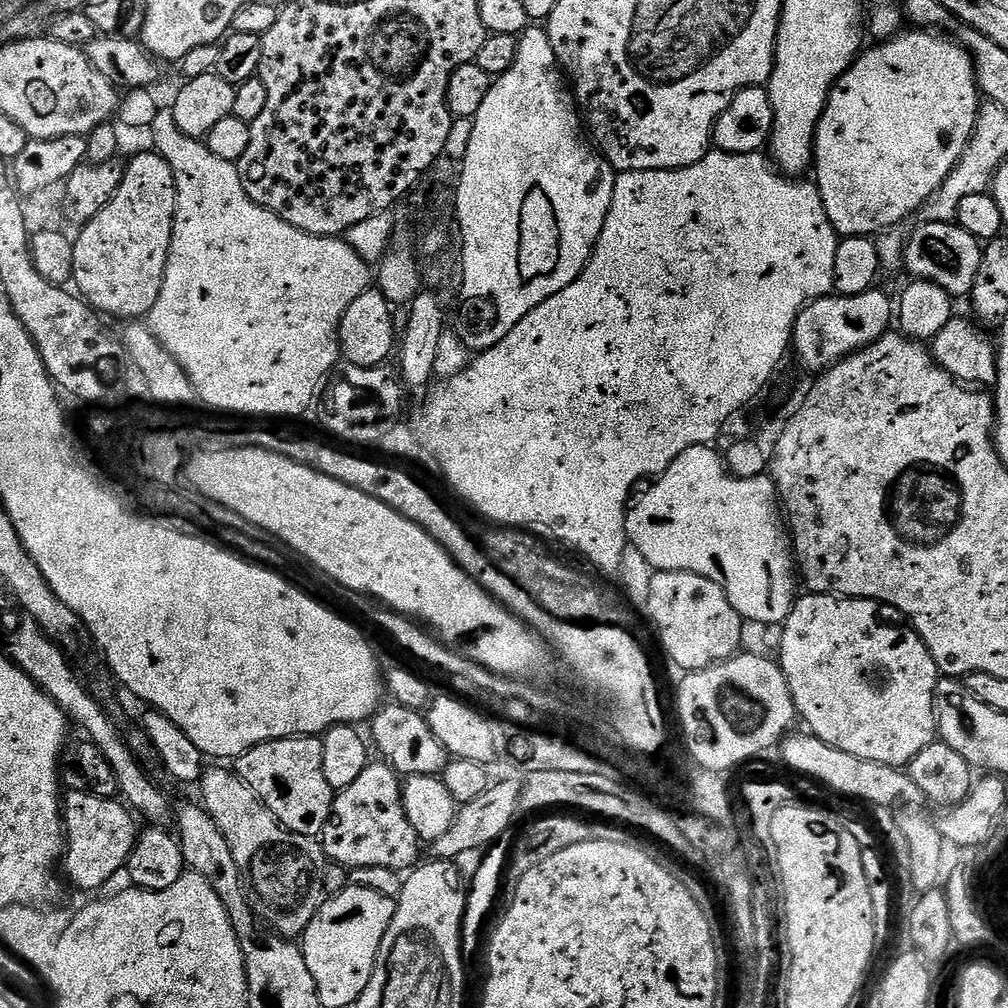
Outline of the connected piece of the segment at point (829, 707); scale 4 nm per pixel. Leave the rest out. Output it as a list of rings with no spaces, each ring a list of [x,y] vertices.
[[[804,594],[797,599],[790,614],[784,619],[782,631],[778,637],[780,656],[778,663],[784,671],[792,701],[796,707],[797,717],[808,723],[807,731],[817,736],[822,742],[842,750],[846,754],[854,754],[854,758],[866,758],[870,762],[885,764],[891,768],[903,769],[927,744],[937,739],[936,715],[934,714],[934,698],[936,697],[936,681],[938,669],[930,650],[922,642],[922,638],[911,626],[903,623],[891,624],[880,617],[881,605],[874,600],[857,600],[855,598],[841,598],[835,594]]]

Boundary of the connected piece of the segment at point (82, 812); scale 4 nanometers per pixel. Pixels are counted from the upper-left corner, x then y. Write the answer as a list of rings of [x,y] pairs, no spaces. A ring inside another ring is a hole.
[[[74,791],[63,797],[62,832],[66,843],[62,848],[62,872],[68,875],[74,887],[92,892],[127,865],[136,845],[136,823],[137,817],[119,799]]]

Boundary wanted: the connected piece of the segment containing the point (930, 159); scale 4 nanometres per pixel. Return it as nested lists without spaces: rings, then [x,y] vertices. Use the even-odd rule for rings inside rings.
[[[911,30],[897,34],[891,40],[877,43],[877,48],[872,48],[857,56],[850,67],[841,74],[832,93],[824,107],[822,118],[816,127],[816,143],[814,145],[814,183],[820,191],[822,206],[826,206],[826,214],[834,226],[834,230],[841,237],[867,236],[883,233],[885,230],[895,229],[911,212],[916,212],[925,207],[928,201],[940,191],[944,179],[955,170],[964,155],[968,144],[972,141],[972,133],[976,131],[976,118],[982,103],[982,93],[976,82],[976,65],[974,57],[968,49],[956,43],[955,39],[944,34],[937,34],[932,30]]]

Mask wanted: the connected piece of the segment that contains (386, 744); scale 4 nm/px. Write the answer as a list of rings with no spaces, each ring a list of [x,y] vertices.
[[[388,702],[371,717],[371,724],[370,740],[375,751],[377,748],[384,755],[381,757],[391,764],[401,777],[435,776],[443,773],[445,766],[448,765],[450,759],[448,752],[442,746],[442,742],[434,738],[434,730],[430,730],[423,711]]]

